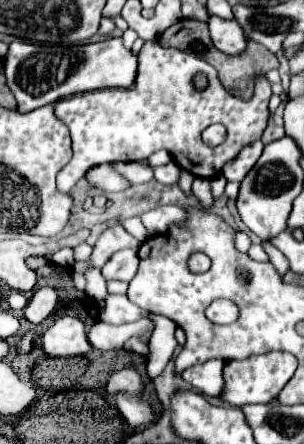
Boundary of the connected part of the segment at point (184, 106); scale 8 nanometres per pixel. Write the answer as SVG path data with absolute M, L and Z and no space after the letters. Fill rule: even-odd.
M148 41L138 53L138 75L130 89L90 91L66 97L54 105L56 115L70 129L74 151L70 163L58 173L58 189L70 191L90 167L116 161L138 161L138 157L150 157L158 149L166 149L180 169L196 177L214 177L226 161L238 155L244 145L260 139L270 119L270 95L272 91L268 79L258 79L250 101L232 97L218 83L216 69L212 65L180 49ZM198 71L208 75L208 87L204 91L196 91L192 87L192 75ZM212 123L222 123L228 131L226 141L214 149L200 137Z

